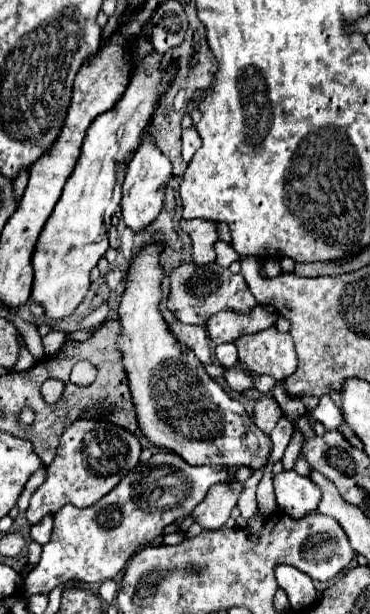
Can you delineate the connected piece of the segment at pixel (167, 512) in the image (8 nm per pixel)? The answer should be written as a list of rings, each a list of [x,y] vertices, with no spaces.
[[[169,451],[155,453],[147,463],[139,463],[121,483],[93,507],[77,509],[65,505],[55,513],[51,541],[43,545],[37,567],[23,579],[25,595],[49,593],[57,585],[79,579],[101,583],[113,579],[135,551],[149,545],[161,531],[189,517],[205,499],[215,483],[229,483],[231,473],[225,467],[193,467]]]

